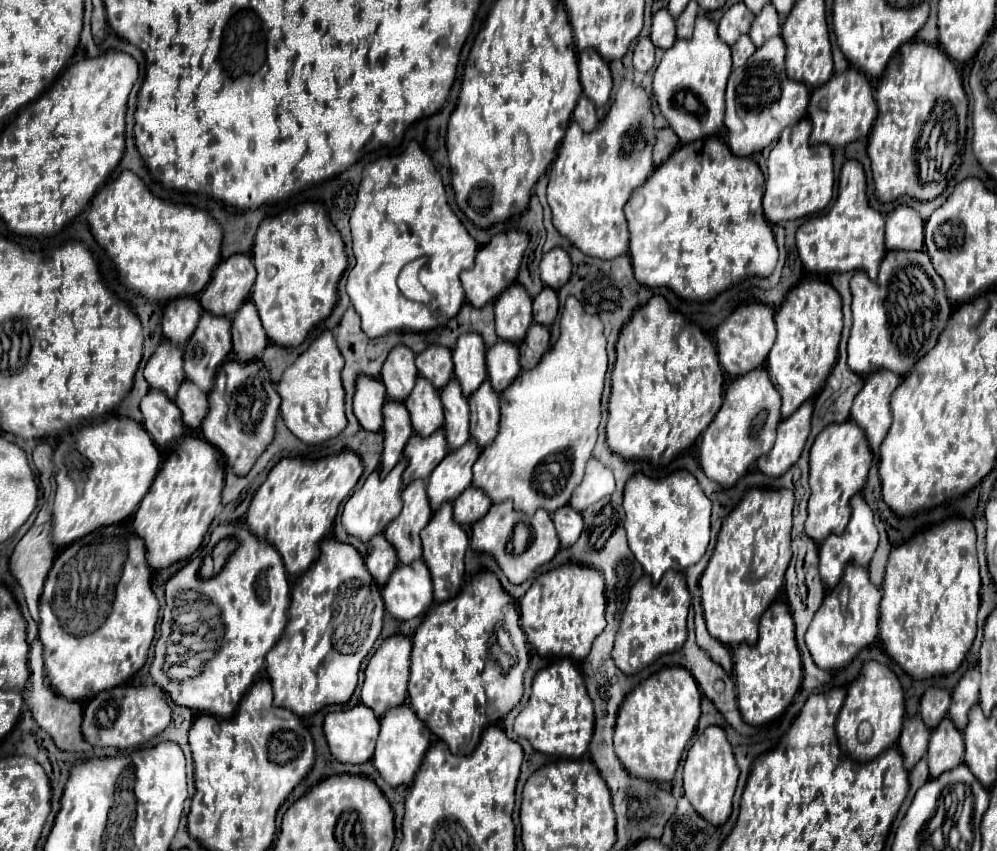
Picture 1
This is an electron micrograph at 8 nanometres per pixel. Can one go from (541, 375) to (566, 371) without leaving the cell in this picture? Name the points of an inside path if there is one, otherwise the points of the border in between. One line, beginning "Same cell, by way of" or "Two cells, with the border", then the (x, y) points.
Same cell, by way of (554, 373)

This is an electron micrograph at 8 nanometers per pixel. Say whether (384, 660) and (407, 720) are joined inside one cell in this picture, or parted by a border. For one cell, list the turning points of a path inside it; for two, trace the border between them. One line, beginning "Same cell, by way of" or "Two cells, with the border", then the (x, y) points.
Two cells, with the border (380, 717), (383, 716), (383, 714), (390, 707), (403, 705), (407, 702)

